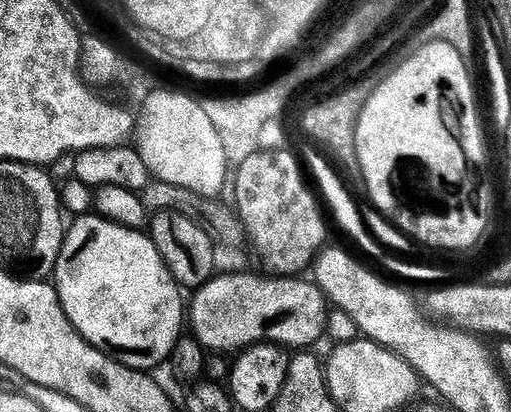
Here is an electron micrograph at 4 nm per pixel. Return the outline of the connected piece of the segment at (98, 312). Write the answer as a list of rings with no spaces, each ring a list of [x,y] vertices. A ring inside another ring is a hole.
[[[96,215],[78,216],[73,222],[68,226],[65,242],[61,248],[55,270],[55,278],[57,277],[55,288],[67,319],[71,319],[75,331],[79,331],[79,335],[83,335],[83,339],[87,339],[87,343],[91,343],[99,351],[109,354],[110,357],[116,357],[118,361],[123,362],[127,367],[142,371],[153,371],[156,365],[161,365],[164,361],[166,364],[173,356],[173,348],[176,347],[183,336],[181,324],[186,324],[187,321],[187,301],[186,298],[185,301],[181,298],[181,293],[183,294],[182,286],[178,285],[176,279],[171,275],[163,255],[159,255],[159,247],[155,247],[152,236],[140,229],[128,229],[122,225],[105,221],[102,217]]]

